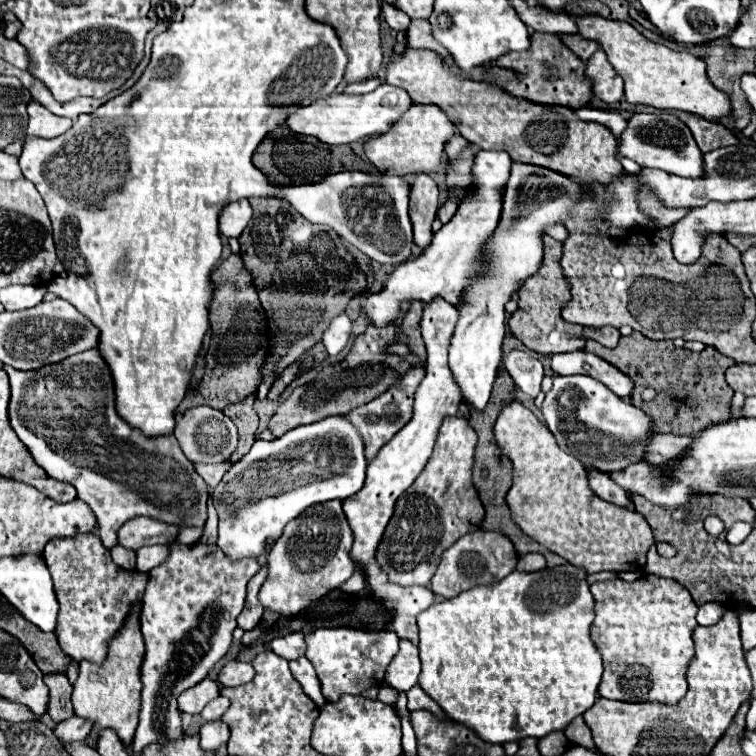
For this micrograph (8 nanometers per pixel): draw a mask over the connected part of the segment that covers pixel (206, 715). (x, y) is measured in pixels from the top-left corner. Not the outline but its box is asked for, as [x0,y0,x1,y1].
[201,696,229,722]

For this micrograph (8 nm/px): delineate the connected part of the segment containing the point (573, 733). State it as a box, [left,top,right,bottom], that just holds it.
[565,716,597,750]

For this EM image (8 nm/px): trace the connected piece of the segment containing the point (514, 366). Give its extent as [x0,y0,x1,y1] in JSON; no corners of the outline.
[505,350,543,398]

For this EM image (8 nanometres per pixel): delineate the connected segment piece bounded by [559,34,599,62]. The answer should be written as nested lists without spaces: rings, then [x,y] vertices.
[[[561,34],[559,38],[561,38],[563,44],[569,46],[583,62],[587,62],[587,60],[593,56],[593,52],[599,50],[599,44],[597,44],[597,42],[585,40],[581,34]]]

